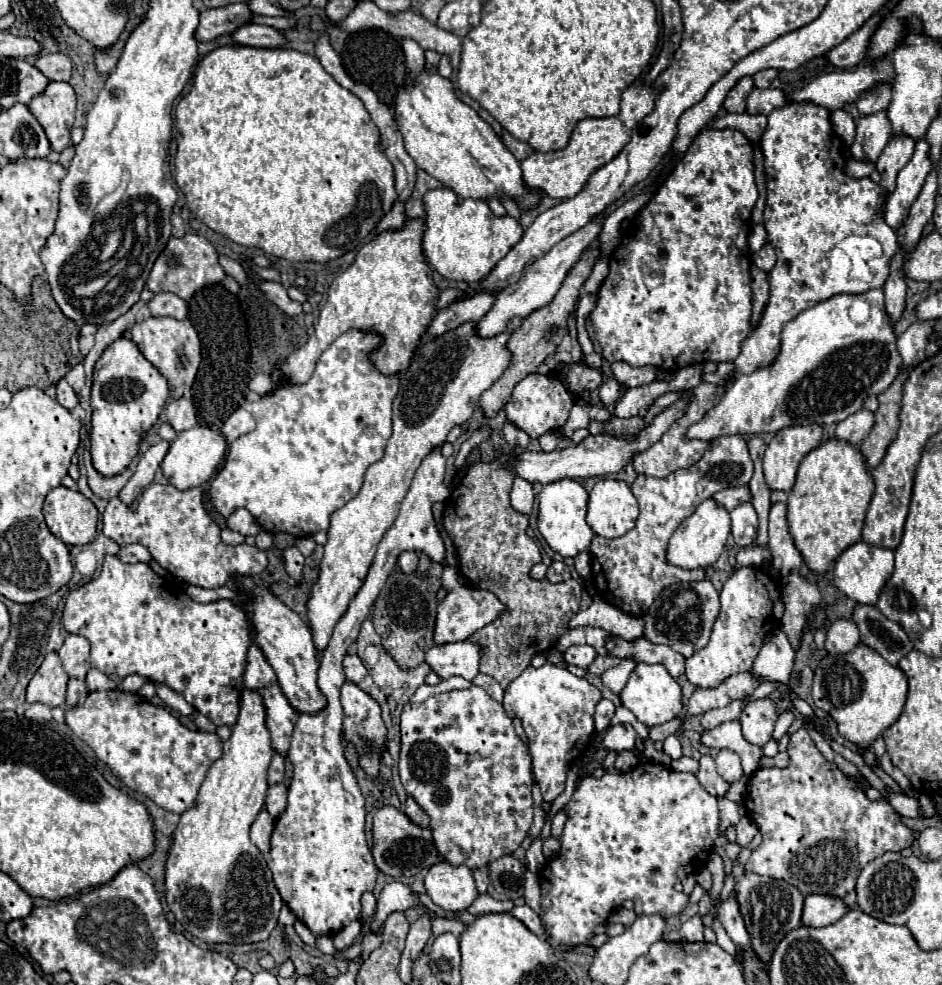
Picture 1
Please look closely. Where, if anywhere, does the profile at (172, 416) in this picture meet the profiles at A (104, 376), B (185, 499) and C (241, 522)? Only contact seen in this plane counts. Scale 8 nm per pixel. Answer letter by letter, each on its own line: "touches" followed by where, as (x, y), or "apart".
A: touches (165, 405)
B: apart
C: apart

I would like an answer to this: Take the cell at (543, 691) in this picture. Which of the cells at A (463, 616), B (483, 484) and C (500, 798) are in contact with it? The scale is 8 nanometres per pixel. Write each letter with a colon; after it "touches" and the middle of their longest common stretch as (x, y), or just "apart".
A: apart
B: touches (517, 676)
C: touches (531, 762)

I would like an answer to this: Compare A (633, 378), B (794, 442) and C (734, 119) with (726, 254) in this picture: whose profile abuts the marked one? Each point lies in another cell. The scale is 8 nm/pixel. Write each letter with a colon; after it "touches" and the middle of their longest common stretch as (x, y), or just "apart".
A: touches (634, 365)
B: apart
C: touches (732, 129)

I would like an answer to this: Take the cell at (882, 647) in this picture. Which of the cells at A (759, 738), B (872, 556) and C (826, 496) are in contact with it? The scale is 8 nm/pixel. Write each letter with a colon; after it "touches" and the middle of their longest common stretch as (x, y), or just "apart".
A: apart
B: touches (866, 603)
C: apart

